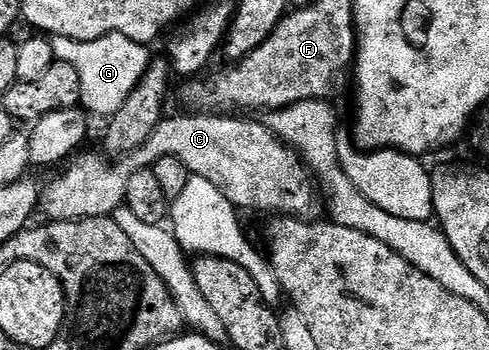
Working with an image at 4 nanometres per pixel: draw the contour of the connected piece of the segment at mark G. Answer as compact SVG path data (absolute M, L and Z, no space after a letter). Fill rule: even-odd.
M106 35L93 41L56 38L54 45L56 60L73 65L81 73L86 108L106 117L114 117L127 104L153 62L144 44L124 35Z

